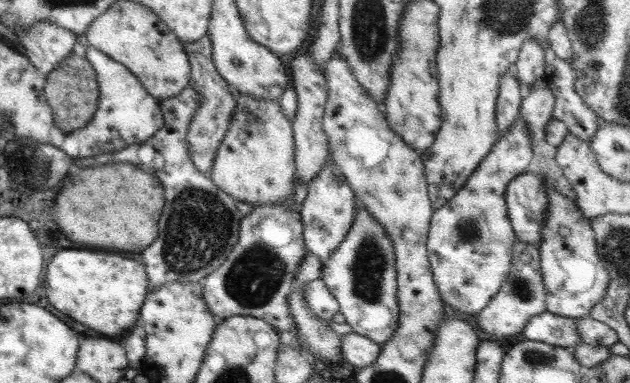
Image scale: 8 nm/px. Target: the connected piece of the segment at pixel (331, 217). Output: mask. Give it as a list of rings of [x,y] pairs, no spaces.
[[[333,158],[329,159],[319,174],[308,182],[307,190],[308,194],[299,211],[304,226],[304,243],[307,251],[315,253],[321,261],[325,261],[348,233],[355,218],[357,197]]]

